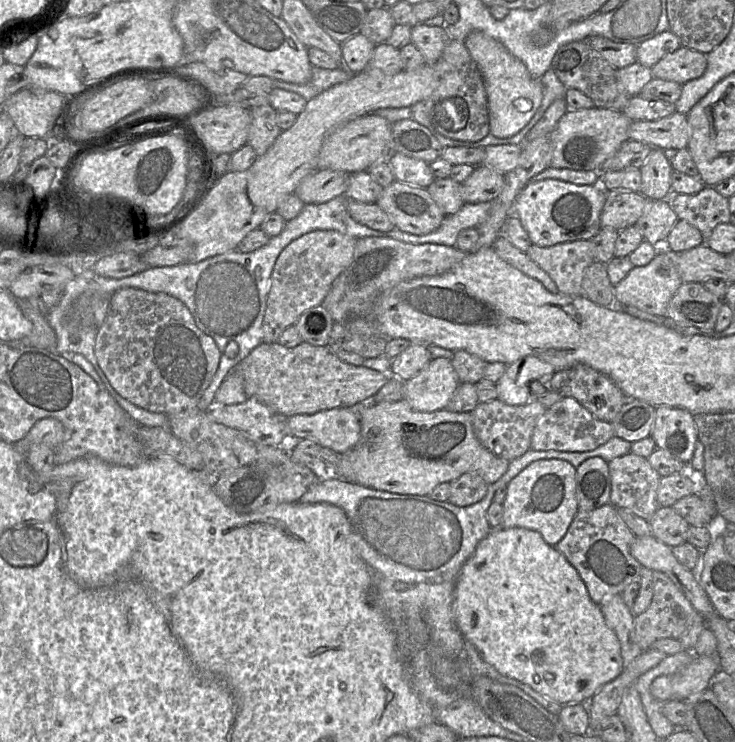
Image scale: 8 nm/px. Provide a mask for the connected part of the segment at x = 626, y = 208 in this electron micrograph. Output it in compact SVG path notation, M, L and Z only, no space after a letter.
M619 189L606 191L600 217L601 227L621 231L634 226L643 215L649 201L639 192Z

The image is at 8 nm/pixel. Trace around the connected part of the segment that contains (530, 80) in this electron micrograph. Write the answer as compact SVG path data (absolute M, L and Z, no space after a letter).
M481 31L468 34L464 44L483 77L487 94L489 133L496 138L508 138L517 134L529 123L541 105L543 86L540 79L534 79L525 64L501 42Z

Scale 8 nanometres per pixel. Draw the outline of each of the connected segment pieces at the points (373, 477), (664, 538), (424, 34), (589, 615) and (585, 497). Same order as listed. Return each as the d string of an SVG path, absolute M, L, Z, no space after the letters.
M405 399L395 402L366 403L360 409L361 437L350 450L341 454L335 478L395 494L429 496L441 483L451 482L464 473L476 473L488 485L496 482L508 469L509 461L487 450L477 439L469 412L448 409L433 412L414 410Z
M671 506L662 507L648 521L652 535L669 547L686 542L689 524Z
M416 24L411 27L411 43L422 53L425 64L434 65L449 40L445 26Z
M518 527L493 528L487 537L479 542L474 554L465 562L457 577L452 615L463 637L475 646L485 662L492 665L500 674L529 685L545 698L561 705L588 703L604 684L617 678L623 671L619 639L607 625L600 606L590 598L587 587L578 571L556 547L547 544L542 535L534 530Z
M600 457L586 459L576 468L578 510L590 511L610 503L608 463Z

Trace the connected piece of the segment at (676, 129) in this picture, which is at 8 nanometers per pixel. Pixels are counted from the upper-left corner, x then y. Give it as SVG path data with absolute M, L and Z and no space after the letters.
M675 111L664 118L633 121L628 137L661 150L687 148L690 129L685 114Z

